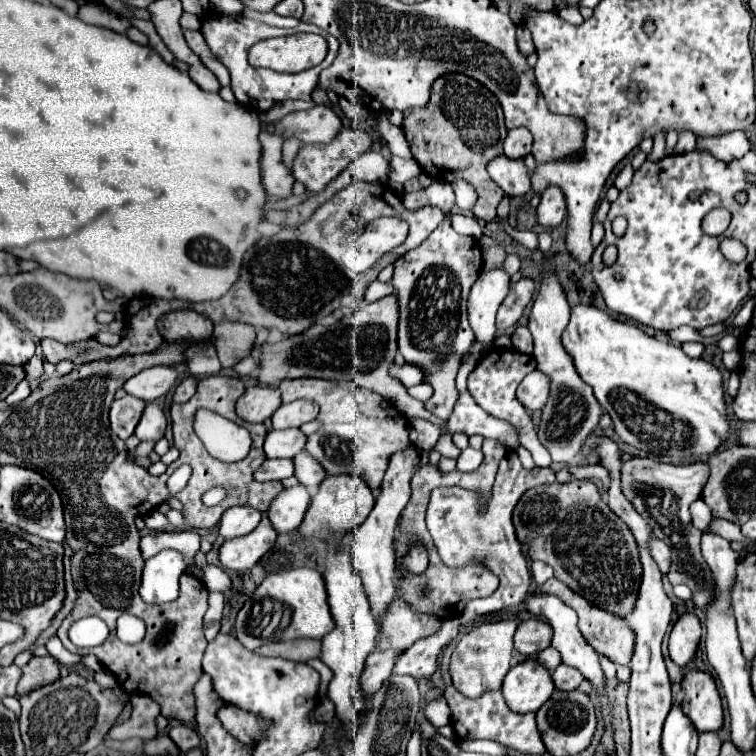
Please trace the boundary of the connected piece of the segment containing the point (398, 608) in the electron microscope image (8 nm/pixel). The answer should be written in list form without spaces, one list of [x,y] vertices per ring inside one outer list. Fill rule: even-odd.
[[[395,597],[389,611],[379,619],[377,649],[409,649],[417,639],[429,637],[441,629],[443,619],[437,615],[411,609],[401,597]]]

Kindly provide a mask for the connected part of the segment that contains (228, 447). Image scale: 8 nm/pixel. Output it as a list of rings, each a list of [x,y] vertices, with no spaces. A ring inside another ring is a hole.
[[[199,409],[195,413],[195,433],[207,451],[221,461],[241,461],[251,447],[247,429],[209,409]]]

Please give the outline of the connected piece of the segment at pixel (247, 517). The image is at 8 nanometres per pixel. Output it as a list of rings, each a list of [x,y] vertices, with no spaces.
[[[229,507],[221,521],[219,521],[219,535],[225,539],[233,539],[233,537],[241,537],[251,533],[261,521],[261,511],[253,509],[253,507]]]

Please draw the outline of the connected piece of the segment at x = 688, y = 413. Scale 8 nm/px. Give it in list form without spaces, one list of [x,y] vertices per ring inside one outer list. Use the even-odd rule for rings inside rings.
[[[577,305],[563,333],[563,345],[573,357],[585,383],[593,387],[597,401],[613,419],[615,433],[631,447],[653,457],[671,457],[679,463],[693,463],[701,455],[715,453],[733,433],[727,419],[727,403],[721,371],[703,359],[687,357],[679,347],[643,333],[637,325],[613,319],[597,307]]]

